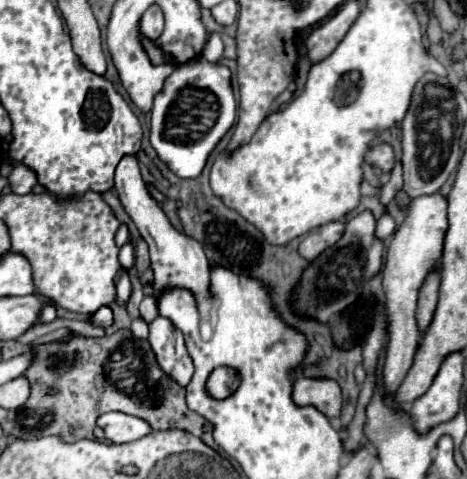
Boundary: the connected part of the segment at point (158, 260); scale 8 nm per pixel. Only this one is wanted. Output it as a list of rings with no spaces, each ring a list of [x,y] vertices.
[[[124,155],[120,163],[116,165],[114,173],[114,189],[118,191],[120,203],[124,211],[130,215],[130,219],[136,223],[140,235],[150,247],[150,259],[152,259],[152,271],[154,271],[154,297],[160,299],[160,295],[168,289],[188,289],[194,295],[198,313],[200,313],[200,335],[204,341],[212,337],[212,325],[210,325],[210,311],[214,307],[214,295],[210,293],[210,263],[206,259],[206,253],[202,245],[176,231],[164,211],[158,207],[158,203],[150,197],[138,169],[138,159],[134,155]]]

